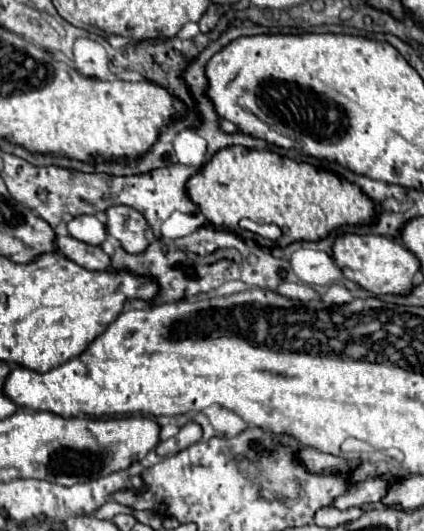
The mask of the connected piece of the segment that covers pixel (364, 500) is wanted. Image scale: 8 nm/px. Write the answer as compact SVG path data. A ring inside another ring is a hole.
M368 477L368 481L352 485L342 497L334 499L332 507L336 509L350 509L350 507L362 507L368 503L378 503L386 493L386 481L380 481L378 477Z

